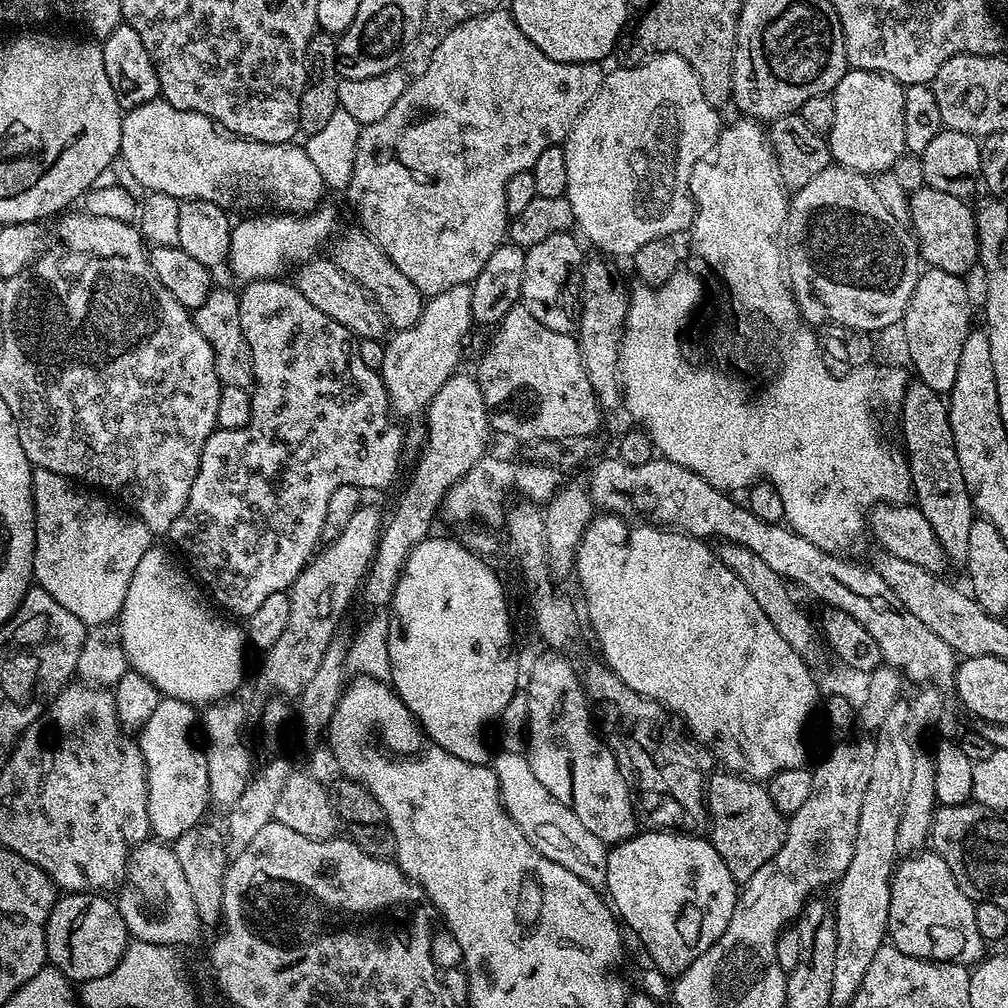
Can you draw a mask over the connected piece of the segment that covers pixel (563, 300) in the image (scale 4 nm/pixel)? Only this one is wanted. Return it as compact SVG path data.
M566 231L550 234L550 238L538 242L538 246L524 253L526 274L522 274L521 301L524 308L530 310L542 326L550 326L550 330L572 334L580 327L580 283L586 259L584 251L575 235Z

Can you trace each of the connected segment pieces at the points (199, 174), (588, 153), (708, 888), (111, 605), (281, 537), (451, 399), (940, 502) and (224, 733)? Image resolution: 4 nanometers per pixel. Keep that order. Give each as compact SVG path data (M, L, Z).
M157 98L146 102L137 108L129 108L122 116L122 142L120 143L119 159L126 162L126 166L130 166L130 171L138 178L138 182L142 182L142 186L149 193L161 192L162 194L172 195L176 200L181 202L186 200L205 200L206 202L214 202L214 206L227 210L229 213L244 212L240 214L307 214L315 212L321 207L320 200L326 193L326 185L322 174L318 174L314 162L310 159L307 147L301 146L299 143L289 142L287 144L271 144L269 140L263 138L249 138L244 134L233 134L220 127L215 120L211 120L209 116L203 116L197 112L187 112L186 110L178 110L174 106L170 106L168 101L163 98Z
M661 52L649 55L647 60L632 68L619 66L613 68L613 72L609 71L605 75L598 94L594 94L590 103L580 111L580 116L574 122L568 139L562 145L566 154L566 186L568 187L566 195L574 210L575 227L586 234L588 244L591 247L601 248L605 252L601 253L608 258L613 258L612 256L630 258L640 247L646 246L646 242L672 238L675 237L675 232L687 233L691 229L692 219L696 216L696 203L692 200L694 173L701 161L707 157L704 155L707 152L709 155L715 149L716 139L720 137L722 121L720 121L721 113L718 109L710 106L710 102L706 102L706 94L702 94L698 74L694 74L690 62L686 62L686 58L682 58L678 54Z
M644 830L632 836L629 840L624 840L622 843L615 845L608 854L604 882L607 895L610 897L611 907L617 917L623 921L629 933L632 931L644 943L649 958L656 963L653 964L655 971L668 978L675 978L681 972L685 972L690 966L690 962L694 962L694 958L698 958L704 953L720 937L722 930L726 930L726 922L730 922L730 918L734 914L734 906L738 895L738 881L730 874L730 870L726 870L726 862L722 862L722 858L719 857L718 851L715 850L711 841L700 834L681 834L675 830Z
M33 467L32 497L36 511L36 541L32 575L39 588L46 590L46 594L50 594L50 598L54 598L58 606L66 606L66 610L70 610L70 614L74 614L74 618L78 618L86 626L110 624L120 615L130 578L134 578L134 570L138 567L142 554L153 547L154 534L146 526L146 522L125 514L119 507L111 508L107 499L99 500L83 490L88 491L77 486L69 477L54 474L54 470Z
M280 278L250 280L241 287L244 289L239 289L242 334L246 334L246 342L250 346L250 358L254 362L253 385L250 389L252 393L250 422L238 430L217 428L210 434L210 438L206 438L198 474L194 478L194 486L190 486L190 498L182 514L178 514L170 533L170 539L184 551L185 558L192 563L191 571L195 579L207 589L210 596L212 591L211 599L225 613L236 618L247 618L250 614L254 614L254 610L258 610L258 606L262 606L265 598L270 598L270 594L287 592L291 588L321 543L326 522L326 506L330 506L330 494L334 494L338 486L347 484L361 490L390 487L400 472L400 451L406 448L406 432L395 424L397 421L389 409L389 396L383 378L379 372L370 370L366 362L362 362L357 337L353 336L350 330L346 330L346 326L334 322L334 318L326 318L326 314L322 314L318 306L306 302L306 298L302 298L302 294L296 289L295 283L283 284L284 282Z
M455 374L434 394L426 409L428 426L423 445L419 449L420 461L412 472L412 481L400 496L400 505L392 512L392 517L383 521L380 541L362 583L362 596L368 604L380 610L384 604L391 605L392 595L398 586L398 578L404 569L406 558L414 546L428 539L433 531L432 519L438 516L438 507L448 485L459 480L468 472L474 462L478 462L489 451L488 411L482 402L482 390L475 375Z
M916 378L905 388L898 407L900 432L904 435L903 451L908 461L915 503L922 514L926 514L926 522L930 522L930 526L934 528L934 534L942 544L949 565L967 565L974 509L972 494L966 490L966 478L962 478L962 465L958 462L958 450L954 446L954 434L950 430L945 397L930 390L926 382Z
M228 698L223 702L207 705L202 712L202 747L208 770L208 798L213 805L231 806L238 802L254 775L252 756L244 745L244 704L236 699L240 698Z

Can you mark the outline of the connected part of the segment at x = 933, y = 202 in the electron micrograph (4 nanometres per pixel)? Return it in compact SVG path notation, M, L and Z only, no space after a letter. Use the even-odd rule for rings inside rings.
M923 186L908 197L910 210L910 228L914 233L920 249L921 261L927 267L946 270L946 274L967 277L968 271L977 267L980 258L980 243L976 237L976 213L968 200L959 200L954 194L942 194L942 190L934 190Z

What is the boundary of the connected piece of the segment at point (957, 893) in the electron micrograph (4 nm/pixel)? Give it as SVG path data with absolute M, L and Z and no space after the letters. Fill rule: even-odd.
M920 850L915 854L905 855L895 865L892 874L887 939L898 950L902 950L902 954L910 954L919 960L934 960L938 964L975 965L985 955L986 948L982 934L978 934L978 922L974 922L975 909L976 904L960 889L958 882L954 882L950 866L942 862L937 852Z

